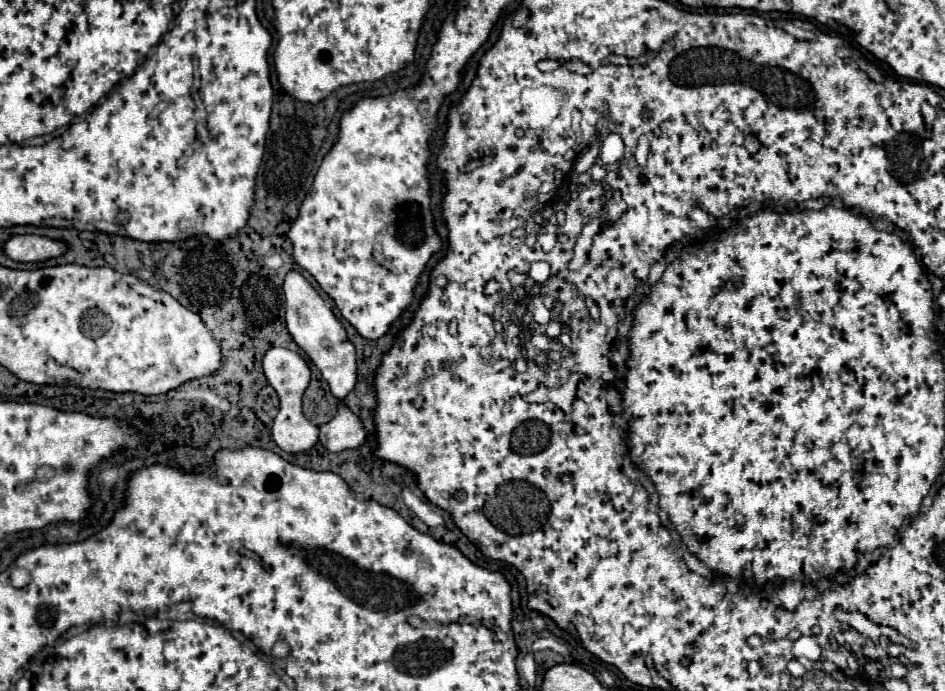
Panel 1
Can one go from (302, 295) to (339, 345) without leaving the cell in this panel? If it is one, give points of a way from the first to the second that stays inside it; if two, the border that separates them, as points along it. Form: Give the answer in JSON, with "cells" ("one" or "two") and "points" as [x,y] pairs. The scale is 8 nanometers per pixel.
{"cells":"one","points":[[325,320]]}

